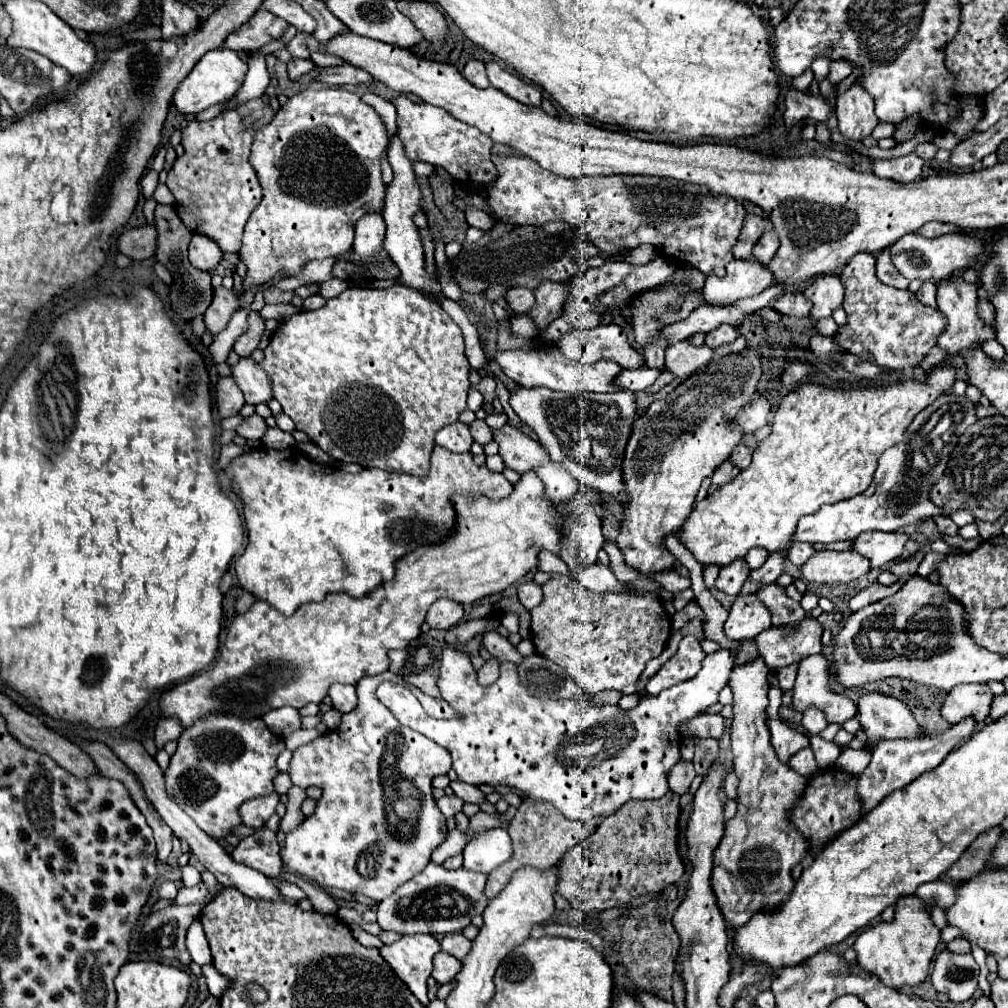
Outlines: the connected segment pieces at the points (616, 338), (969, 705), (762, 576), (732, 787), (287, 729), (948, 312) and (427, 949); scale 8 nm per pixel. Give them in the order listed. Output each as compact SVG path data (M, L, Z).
M600 324L584 330L576 328L558 340L558 348L566 358L594 364L598 360L614 360L622 368L644 368L644 358L628 344L626 332L618 324Z
M970 684L956 686L942 706L942 718L950 724L958 724L964 718L974 718L976 722L984 722L990 716L994 694L988 686Z
M770 554L766 564L758 570L752 570L748 580L744 582L742 590L740 590L740 596L742 594L756 594L762 586L768 586L772 584L780 574L782 574L782 562L784 562L786 554Z
M730 770L728 772L728 776L726 776L726 782L724 782L724 792L726 792L726 796L728 798L732 798L732 800L736 800L736 788L738 788L738 778L736 778L736 774L734 774L734 770Z
M278 708L278 710L270 710L266 716L262 716L262 720L266 722L266 726L270 728L270 732L278 734L278 736L288 736L294 730L300 728L302 718L298 714L296 708Z
M954 276L948 280L938 282L938 308L940 312L946 316L946 330L942 332L942 336L938 338L938 346L948 354L948 356L960 356L962 350L968 348L976 348L980 344L984 344L986 340L994 339L996 330L986 326L980 318L978 318L978 286L976 284L968 284L962 276Z
M430 934L402 936L398 942L380 948L380 956L422 1004L430 1002L426 996L426 980L432 974L432 958L436 952L440 952L440 942Z

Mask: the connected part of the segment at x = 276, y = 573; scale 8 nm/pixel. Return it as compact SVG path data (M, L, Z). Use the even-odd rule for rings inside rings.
M258 446L234 458L230 462L230 472L234 490L244 506L248 528L248 546L234 564L238 584L284 616L292 616L294 610L306 602L324 600L328 592L348 592L358 598L372 592L382 582L392 580L394 562L398 558L418 546L438 544L454 532L456 512L448 502L450 494L476 496L480 490L482 496L500 500L512 492L512 484L504 474L474 464L470 452L456 454L442 446L434 446L430 470L422 478L374 468L348 474L338 468L314 464L302 454L290 458L290 450L274 450L268 446Z

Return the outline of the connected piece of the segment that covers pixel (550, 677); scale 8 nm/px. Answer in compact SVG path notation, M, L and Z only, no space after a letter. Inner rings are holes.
M538 654L526 656L518 664L518 676L522 686L536 698L580 698L598 704L618 704L618 700L622 698L622 694L616 690L586 694L580 686L574 686L574 682L570 682L568 674L562 668L546 662L546 658Z

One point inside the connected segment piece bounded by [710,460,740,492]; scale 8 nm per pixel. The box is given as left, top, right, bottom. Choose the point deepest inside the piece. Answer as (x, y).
(727, 471)

